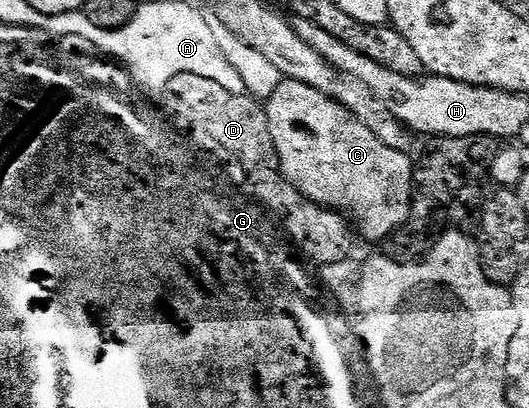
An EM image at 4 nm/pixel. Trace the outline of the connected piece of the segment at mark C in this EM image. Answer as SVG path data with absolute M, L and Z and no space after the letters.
M280 80L265 108L279 171L303 197L343 214L364 242L382 242L404 224L403 220L408 220L415 171L412 158L404 150L385 147L385 143L381 143L381 139L377 139L377 135L362 125L353 113L341 107L341 103L300 81Z

